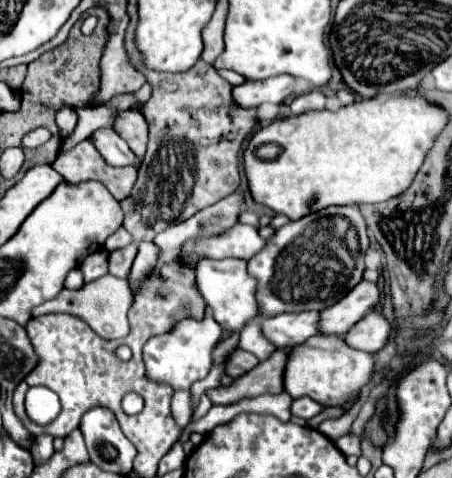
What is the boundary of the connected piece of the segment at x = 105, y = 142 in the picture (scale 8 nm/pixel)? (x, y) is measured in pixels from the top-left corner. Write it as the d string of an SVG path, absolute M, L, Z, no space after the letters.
M98 129L96 133L92 133L90 137L96 145L96 149L104 155L104 159L114 165L114 167L140 167L140 159L130 151L128 143L124 143L124 139L120 139L120 135L116 135L114 129Z

